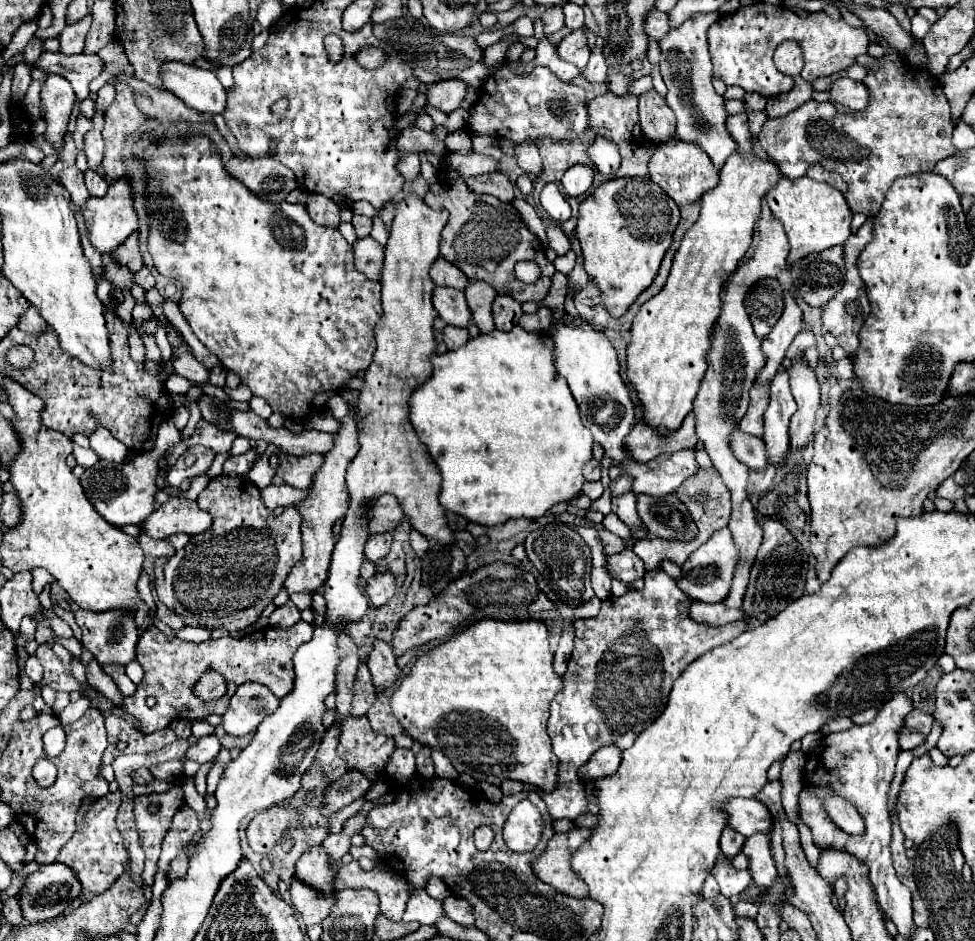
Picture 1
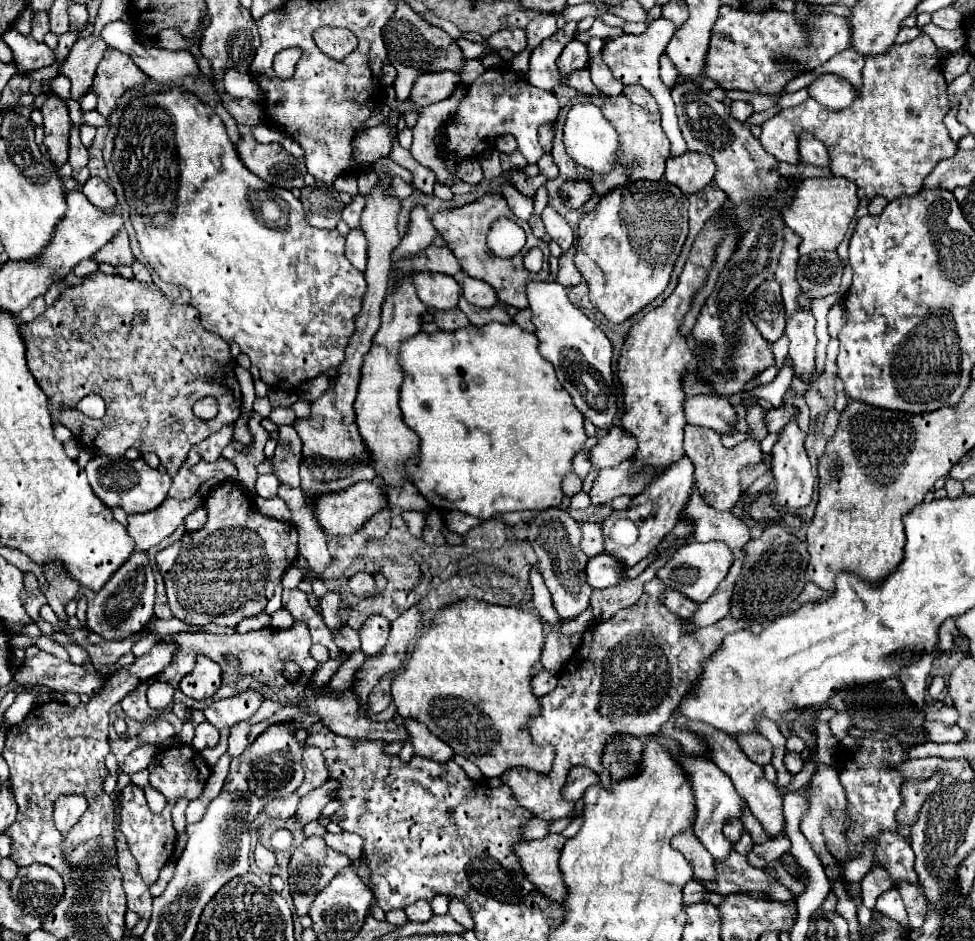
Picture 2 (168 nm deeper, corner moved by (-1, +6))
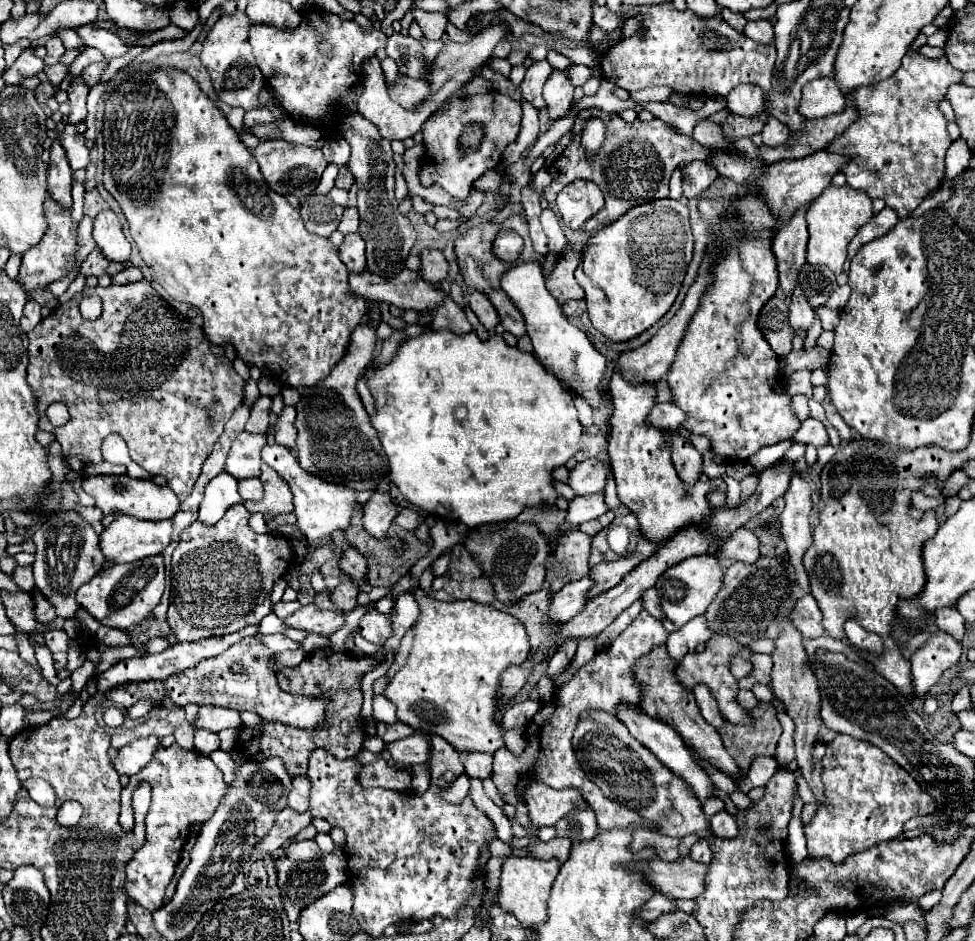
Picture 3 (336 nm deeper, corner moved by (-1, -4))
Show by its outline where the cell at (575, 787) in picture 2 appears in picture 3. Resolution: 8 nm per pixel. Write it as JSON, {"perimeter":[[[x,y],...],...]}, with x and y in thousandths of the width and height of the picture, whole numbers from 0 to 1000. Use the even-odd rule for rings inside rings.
{"perimeter":[[[549,829],[536,842],[536,852],[541,854],[545,876],[549,878],[569,878],[586,857],[598,857],[598,848],[592,840],[565,840],[561,833]]]}

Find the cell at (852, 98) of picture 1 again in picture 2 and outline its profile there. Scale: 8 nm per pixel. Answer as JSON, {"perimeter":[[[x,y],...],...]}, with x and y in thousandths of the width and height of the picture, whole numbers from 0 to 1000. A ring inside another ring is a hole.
{"perimeter":[[[844,79],[830,91],[830,102],[846,115],[865,117],[875,111],[877,94],[858,79]]]}

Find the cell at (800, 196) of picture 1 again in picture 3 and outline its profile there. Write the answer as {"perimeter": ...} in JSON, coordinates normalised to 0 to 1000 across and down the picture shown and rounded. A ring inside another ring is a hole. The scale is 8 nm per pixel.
{"perimeter":[[[871,196],[867,198],[850,198],[840,210],[832,215],[828,225],[830,238],[830,259],[828,259],[828,278],[836,283],[850,283],[858,293],[869,274],[869,261],[879,244],[895,232],[893,210],[885,202],[877,202]]]}

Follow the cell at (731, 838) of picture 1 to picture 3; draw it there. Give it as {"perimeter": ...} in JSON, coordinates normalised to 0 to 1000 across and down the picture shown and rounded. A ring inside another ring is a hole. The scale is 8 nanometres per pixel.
{"perimeter":[[[744,861],[735,863],[733,867],[729,867],[729,882],[737,891],[754,891],[754,886],[758,884],[754,869]]]}

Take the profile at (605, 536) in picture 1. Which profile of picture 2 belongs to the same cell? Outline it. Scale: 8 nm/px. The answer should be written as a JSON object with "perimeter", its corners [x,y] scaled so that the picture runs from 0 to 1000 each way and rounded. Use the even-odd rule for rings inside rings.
{"perimeter":[[[596,557],[596,580],[602,591],[612,591],[621,584],[621,570],[616,557]]]}

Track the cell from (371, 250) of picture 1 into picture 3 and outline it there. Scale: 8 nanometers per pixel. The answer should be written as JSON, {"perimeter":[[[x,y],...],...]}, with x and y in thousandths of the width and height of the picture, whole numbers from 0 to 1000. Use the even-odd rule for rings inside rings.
{"perimeter":[[[356,249],[348,261],[348,274],[360,289],[370,289],[374,285],[374,257],[368,249]]]}

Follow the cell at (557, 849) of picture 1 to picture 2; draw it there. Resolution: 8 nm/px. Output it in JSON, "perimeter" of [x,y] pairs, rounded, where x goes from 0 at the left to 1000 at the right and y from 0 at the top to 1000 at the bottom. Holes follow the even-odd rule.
{"perimeter":[[[561,886],[555,893],[543,893],[528,901],[541,933],[569,959],[582,954],[582,942],[573,925],[573,910],[579,895],[582,891],[575,886]]]}

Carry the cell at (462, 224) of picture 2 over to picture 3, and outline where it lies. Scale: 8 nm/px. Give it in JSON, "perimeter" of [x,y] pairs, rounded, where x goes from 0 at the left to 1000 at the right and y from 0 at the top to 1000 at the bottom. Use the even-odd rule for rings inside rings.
{"perimeter":[[[524,227],[516,238],[497,236],[497,238],[491,238],[491,240],[487,240],[487,242],[479,244],[475,251],[469,253],[469,257],[467,257],[467,270],[469,270],[471,287],[473,287],[473,291],[475,291],[475,295],[477,295],[477,302],[479,302],[483,308],[495,310],[495,312],[504,319],[504,323],[508,325],[508,329],[512,332],[512,338],[514,338],[516,349],[518,349],[520,353],[524,353],[528,359],[534,359],[534,357],[538,355],[536,336],[528,329],[528,323],[522,321],[520,312],[516,312],[516,308],[514,308],[514,304],[512,304],[512,295],[514,295],[516,287],[523,285],[524,281],[512,276],[512,274],[506,270],[506,255],[510,253],[510,247],[514,247],[514,244],[526,244],[526,247],[530,247],[530,249],[536,253],[536,267],[533,272],[534,277],[553,276],[553,278],[557,278],[557,276],[559,276],[557,272],[553,272],[553,270],[547,266],[545,253],[543,253],[543,242],[541,242],[541,238],[536,236],[536,232],[534,232],[532,227]]]}

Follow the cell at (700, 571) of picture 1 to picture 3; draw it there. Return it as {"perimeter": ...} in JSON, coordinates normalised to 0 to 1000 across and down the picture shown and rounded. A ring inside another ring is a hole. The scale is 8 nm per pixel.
{"perimeter":[[[727,589],[709,591],[701,597],[696,597],[694,601],[688,601],[684,606],[684,610],[678,610],[676,618],[672,621],[682,657],[688,659],[690,665],[696,670],[709,657],[721,652],[725,648],[725,644],[729,642],[729,638],[733,635],[733,631],[737,629],[737,623],[742,618],[742,610],[744,610],[744,606],[737,599],[737,595],[733,591],[727,591]]]}

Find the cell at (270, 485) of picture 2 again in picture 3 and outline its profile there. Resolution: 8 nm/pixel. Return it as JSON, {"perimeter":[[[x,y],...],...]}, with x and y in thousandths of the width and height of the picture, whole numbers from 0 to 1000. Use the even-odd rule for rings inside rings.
{"perimeter":[[[253,508],[245,512],[245,525],[249,531],[266,531],[270,529],[270,514],[266,508]]]}

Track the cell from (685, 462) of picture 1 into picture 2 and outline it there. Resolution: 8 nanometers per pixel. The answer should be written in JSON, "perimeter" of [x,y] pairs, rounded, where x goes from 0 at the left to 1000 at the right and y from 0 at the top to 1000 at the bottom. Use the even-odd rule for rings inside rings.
{"perimeter":[[[639,489],[631,497],[618,497],[614,506],[608,512],[608,519],[604,523],[608,536],[623,536],[629,529],[643,525],[643,527],[653,527],[659,523],[676,504],[672,499],[662,497],[662,502],[649,502],[651,489]]]}

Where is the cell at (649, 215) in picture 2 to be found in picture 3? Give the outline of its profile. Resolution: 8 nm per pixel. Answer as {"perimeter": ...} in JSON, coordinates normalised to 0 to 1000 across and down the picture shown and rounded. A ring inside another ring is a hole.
{"perimeter":[[[682,210],[676,215],[651,219],[651,223],[639,227],[635,236],[629,236],[627,240],[614,244],[614,249],[606,251],[602,261],[598,264],[598,276],[590,287],[590,295],[600,308],[602,332],[608,349],[629,363],[643,363],[666,351],[690,325],[698,308],[705,283],[709,278],[709,270],[711,249],[707,240],[707,221],[703,213]]]}

